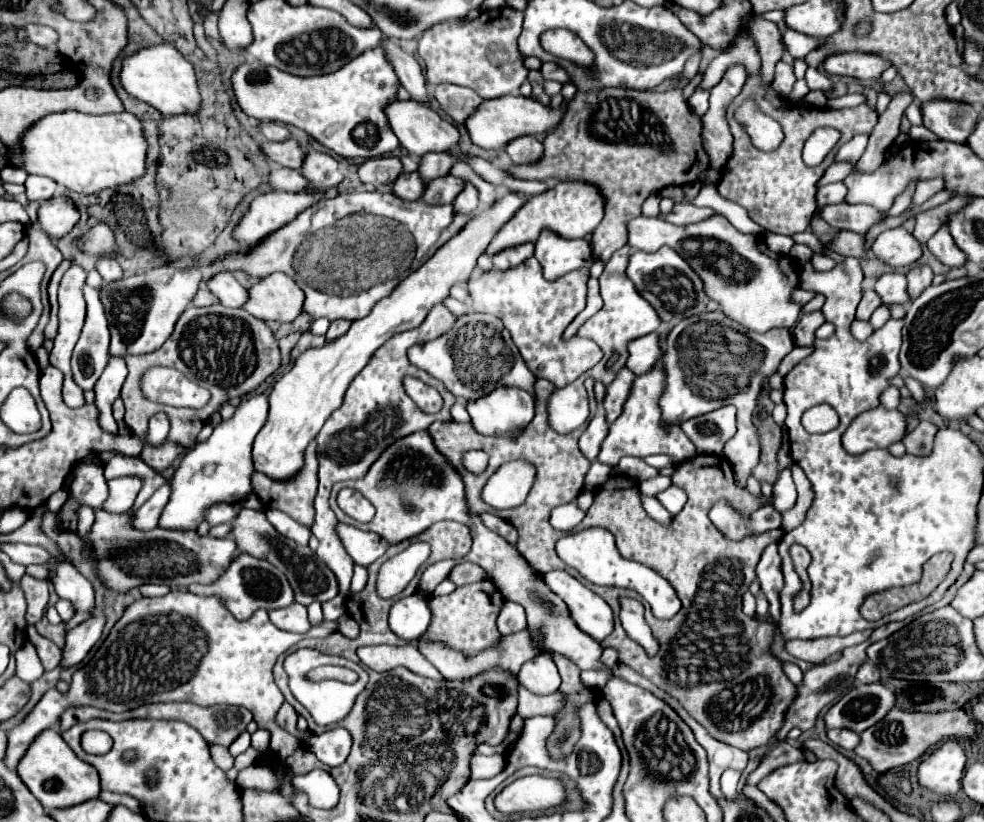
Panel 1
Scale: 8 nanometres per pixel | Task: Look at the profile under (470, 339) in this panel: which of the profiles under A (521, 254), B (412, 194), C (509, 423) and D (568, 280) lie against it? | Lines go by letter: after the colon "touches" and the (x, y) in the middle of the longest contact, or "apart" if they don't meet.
A: apart
B: apart
C: touches (500, 386)
D: touches (511, 338)

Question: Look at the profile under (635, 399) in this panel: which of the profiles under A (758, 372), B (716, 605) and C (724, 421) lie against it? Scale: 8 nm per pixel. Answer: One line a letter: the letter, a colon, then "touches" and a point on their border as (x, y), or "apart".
A: touches (662, 394)
B: touches (685, 460)
C: touches (689, 439)

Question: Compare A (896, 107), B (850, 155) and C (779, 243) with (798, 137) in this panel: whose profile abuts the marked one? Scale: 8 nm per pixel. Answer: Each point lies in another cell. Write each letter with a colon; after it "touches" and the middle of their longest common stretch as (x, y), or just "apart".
A: touches (875, 123)
B: touches (847, 141)
C: touches (778, 233)

